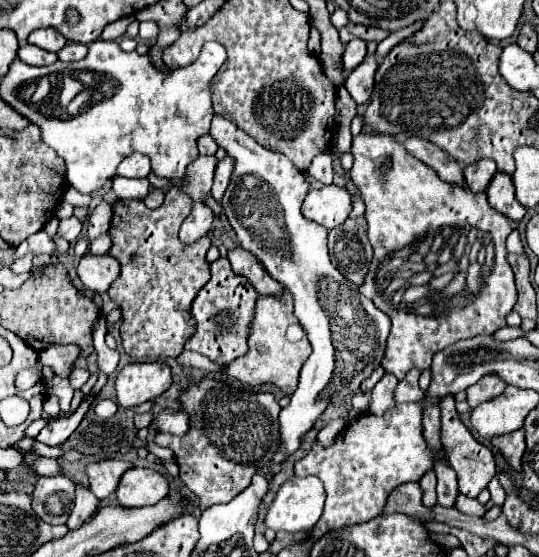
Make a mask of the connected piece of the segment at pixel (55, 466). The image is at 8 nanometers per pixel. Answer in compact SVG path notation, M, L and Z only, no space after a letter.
M55 457L39 459L35 465L31 465L31 469L41 475L63 475L63 467L61 467L59 459L55 459Z

